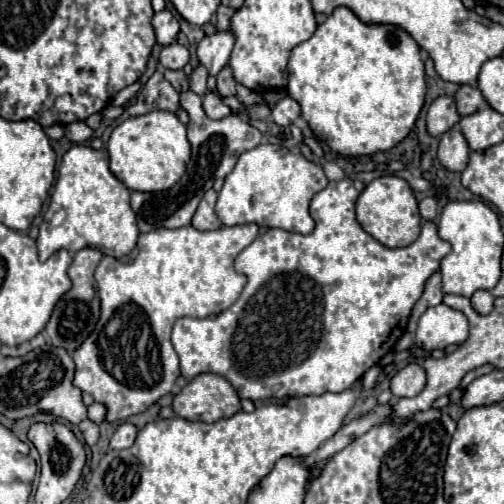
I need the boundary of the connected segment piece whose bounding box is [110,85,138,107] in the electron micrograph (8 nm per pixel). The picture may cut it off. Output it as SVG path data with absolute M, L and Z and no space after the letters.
M130 85L128 89L124 89L124 91L118 91L114 97L112 97L112 105L116 105L116 107L120 107L120 105L124 105L126 101L130 101L134 95L136 95L136 89L138 89L138 85Z

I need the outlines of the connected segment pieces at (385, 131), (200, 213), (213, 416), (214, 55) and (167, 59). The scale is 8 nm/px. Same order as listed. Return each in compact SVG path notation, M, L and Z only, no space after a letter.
M338 7L322 25L318 25L308 41L292 51L286 91L302 107L302 117L308 121L316 139L324 141L332 151L348 157L388 151L412 131L424 105L426 77L420 47L402 27L364 23L352 9Z
M210 189L204 193L194 217L192 217L192 227L200 229L200 231L212 231L212 229L220 229L222 223L214 211L216 205L216 191Z
M216 373L194 377L176 397L174 411L188 421L214 423L228 419L242 409L236 389Z
M216 31L200 41L198 59L202 65L206 65L210 75L216 75L228 63L234 41L236 37L232 35L232 31Z
M178 41L166 45L162 51L160 51L160 63L168 69L182 69L186 63L188 63L190 55L188 55L188 49L182 47Z

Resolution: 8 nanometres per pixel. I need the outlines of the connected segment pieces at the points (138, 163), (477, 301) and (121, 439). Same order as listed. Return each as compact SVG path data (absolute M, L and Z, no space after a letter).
M152 111L140 117L130 117L112 131L108 155L110 171L130 191L166 191L184 175L192 157L192 147L186 137L186 127L174 113Z
M476 291L472 295L472 307L480 313L480 315L488 315L494 307L494 297L490 291Z
M122 423L110 439L110 449L128 449L136 441L138 429L132 423Z

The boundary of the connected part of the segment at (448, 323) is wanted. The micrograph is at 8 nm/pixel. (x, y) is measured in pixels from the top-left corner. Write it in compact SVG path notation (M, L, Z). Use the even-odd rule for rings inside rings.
M444 303L428 307L418 321L414 339L426 351L462 345L468 339L468 319L462 311L456 311Z

